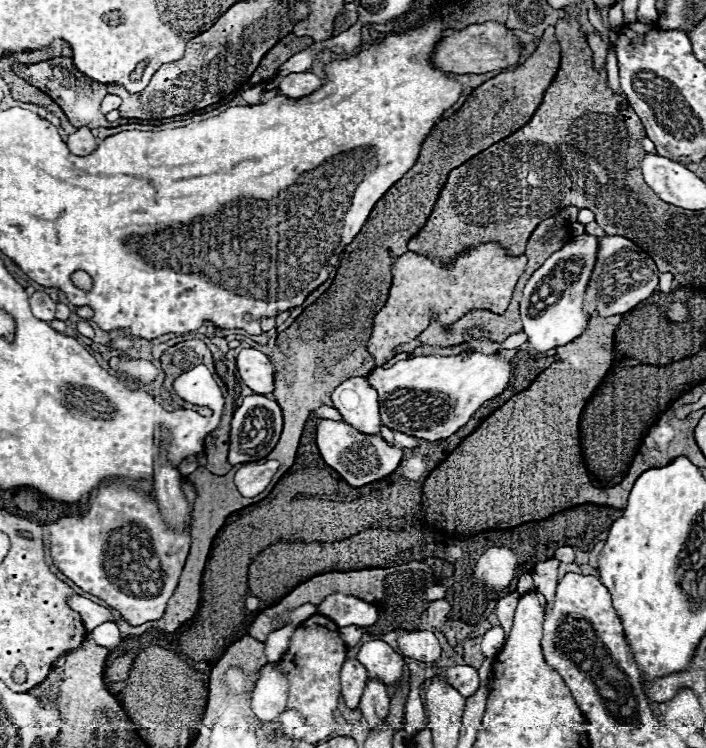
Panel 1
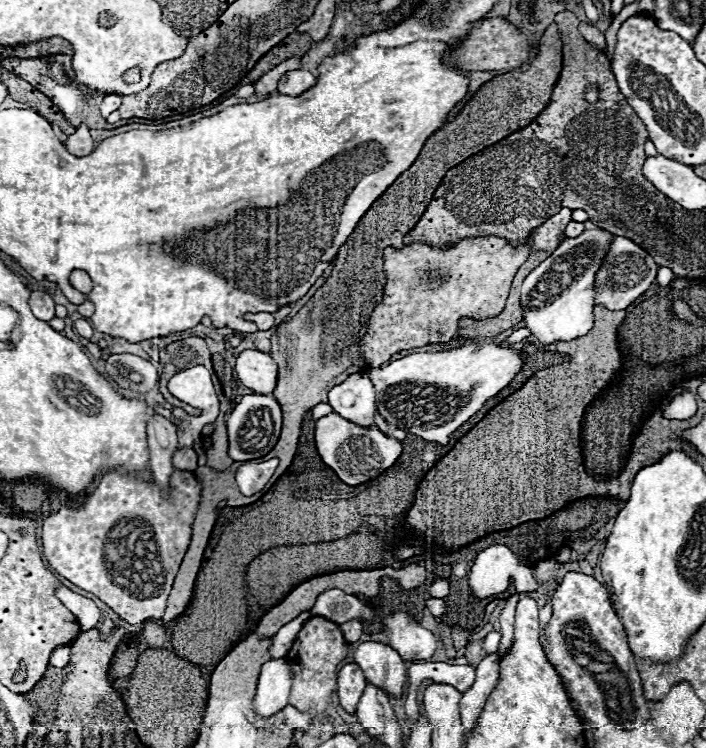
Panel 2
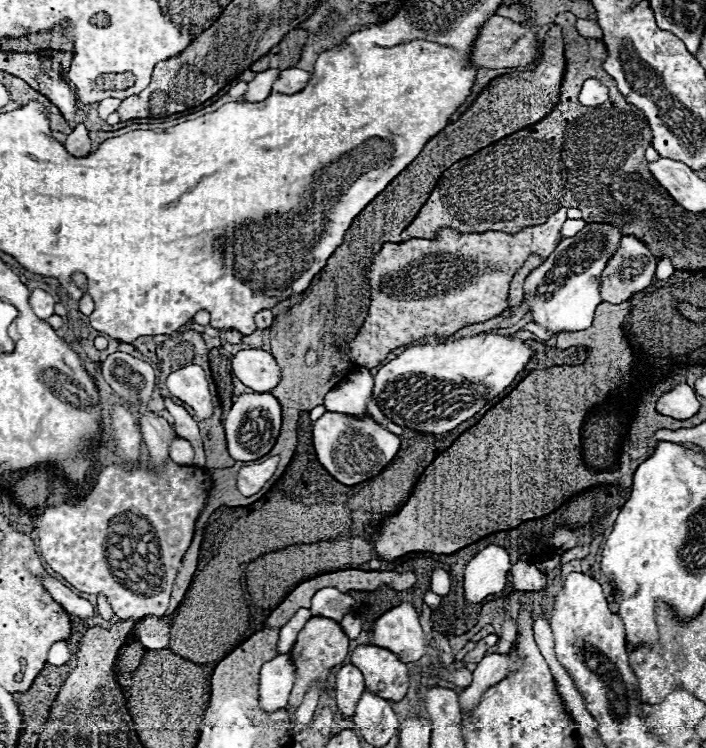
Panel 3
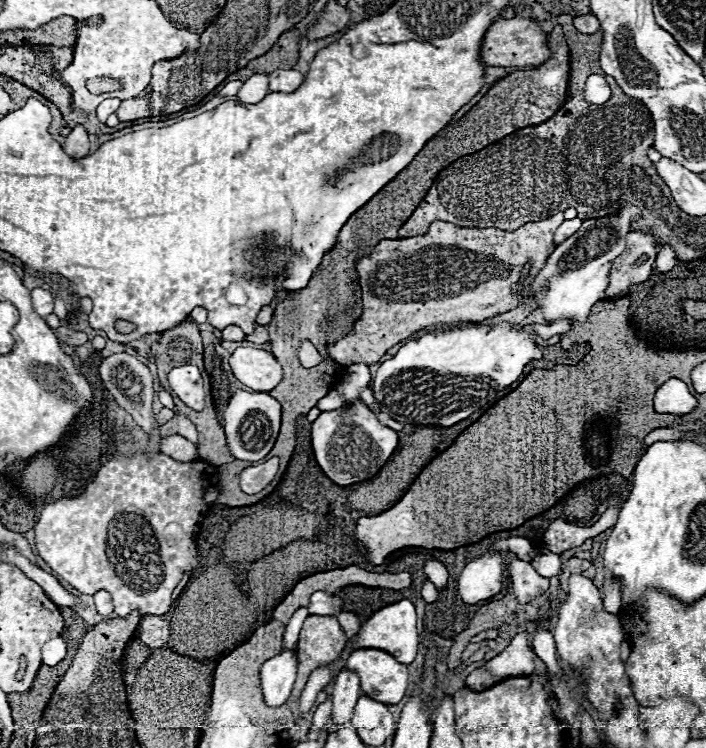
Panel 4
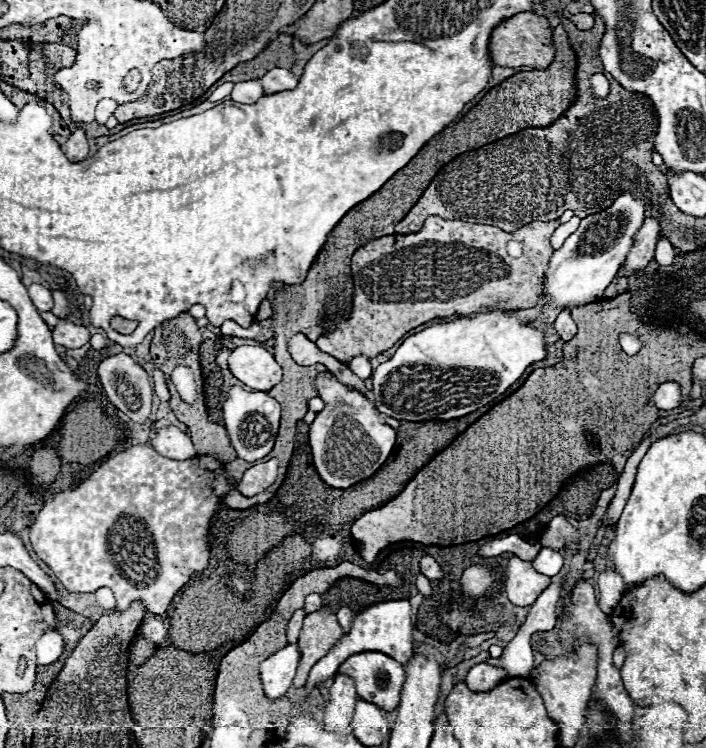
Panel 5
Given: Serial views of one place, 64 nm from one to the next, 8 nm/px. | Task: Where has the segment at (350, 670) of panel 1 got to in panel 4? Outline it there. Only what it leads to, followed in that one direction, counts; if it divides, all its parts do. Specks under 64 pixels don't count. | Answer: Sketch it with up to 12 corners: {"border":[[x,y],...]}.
{"border":[[340,670],[332,690],[332,722],[348,726],[360,698],[356,672]]}

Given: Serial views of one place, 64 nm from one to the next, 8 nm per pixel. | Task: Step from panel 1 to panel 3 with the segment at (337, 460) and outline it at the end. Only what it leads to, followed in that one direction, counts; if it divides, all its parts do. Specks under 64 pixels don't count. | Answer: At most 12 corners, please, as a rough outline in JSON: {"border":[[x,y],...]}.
{"border":[[324,412],[320,464],[346,486],[378,476],[400,438],[372,416]]}

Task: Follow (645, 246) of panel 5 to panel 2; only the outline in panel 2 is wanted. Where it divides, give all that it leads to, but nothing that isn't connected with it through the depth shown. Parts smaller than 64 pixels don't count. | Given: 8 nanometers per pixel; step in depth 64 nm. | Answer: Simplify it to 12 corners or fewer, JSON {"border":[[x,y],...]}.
{"border":[[614,236],[596,274],[596,304],[630,306],[654,284],[658,264]]}

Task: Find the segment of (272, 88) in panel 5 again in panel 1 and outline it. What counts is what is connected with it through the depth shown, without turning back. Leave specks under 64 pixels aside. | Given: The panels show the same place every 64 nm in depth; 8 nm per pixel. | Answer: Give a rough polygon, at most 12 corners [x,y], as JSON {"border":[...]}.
{"border":[[312,72],[282,78],[278,90],[288,98],[312,94],[322,80]]}

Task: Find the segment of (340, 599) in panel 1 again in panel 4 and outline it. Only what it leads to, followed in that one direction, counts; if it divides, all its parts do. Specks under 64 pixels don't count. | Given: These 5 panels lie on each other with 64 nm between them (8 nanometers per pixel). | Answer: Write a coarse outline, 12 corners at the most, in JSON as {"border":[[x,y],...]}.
{"border":[[314,592],[308,612],[338,616],[342,600],[330,592]]}

